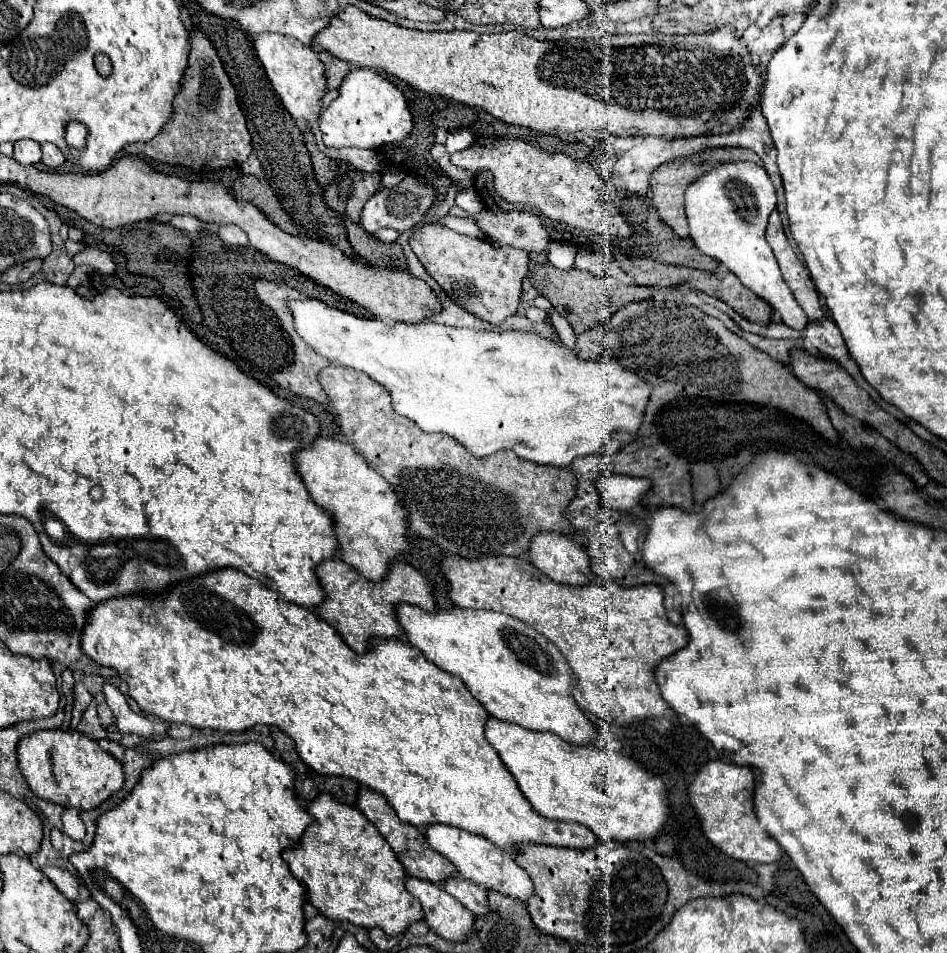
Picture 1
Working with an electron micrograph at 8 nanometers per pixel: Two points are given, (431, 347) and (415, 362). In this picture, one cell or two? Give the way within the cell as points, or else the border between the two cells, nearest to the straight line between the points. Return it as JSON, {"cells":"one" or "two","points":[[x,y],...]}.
{"cells":"one","points":[[423,354]]}

